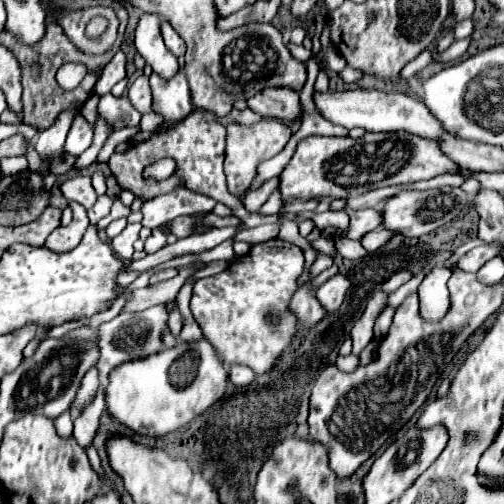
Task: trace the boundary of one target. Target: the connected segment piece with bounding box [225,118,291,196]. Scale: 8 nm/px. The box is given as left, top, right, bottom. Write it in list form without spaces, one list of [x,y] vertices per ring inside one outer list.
[[[263,118],[261,122],[257,122],[253,126],[237,126],[237,124],[227,126],[225,174],[227,174],[227,188],[233,196],[245,194],[257,176],[257,166],[283,150],[283,146],[287,144],[287,140],[291,136],[291,132],[285,136],[283,128],[285,128],[285,124],[277,118]]]

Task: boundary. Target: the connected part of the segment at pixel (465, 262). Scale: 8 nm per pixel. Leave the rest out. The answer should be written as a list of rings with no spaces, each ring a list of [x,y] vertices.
[[[501,244],[477,246],[459,258],[459,268],[463,268],[463,272],[477,272],[485,262],[489,262],[493,256],[497,256],[501,252],[501,248],[503,248]]]

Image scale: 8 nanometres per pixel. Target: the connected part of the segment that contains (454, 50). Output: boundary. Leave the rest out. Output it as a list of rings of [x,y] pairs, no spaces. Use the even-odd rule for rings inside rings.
[[[472,36],[463,40],[455,40],[449,48],[442,54],[438,54],[436,59],[438,62],[450,62],[461,58],[468,49],[472,40]]]

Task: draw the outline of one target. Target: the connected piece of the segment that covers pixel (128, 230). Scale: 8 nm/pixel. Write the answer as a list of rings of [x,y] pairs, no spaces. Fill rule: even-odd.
[[[127,224],[125,230],[111,240],[111,246],[113,246],[115,254],[117,254],[119,258],[123,258],[125,262],[131,260],[133,242],[139,238],[139,230],[141,230],[141,224]]]

